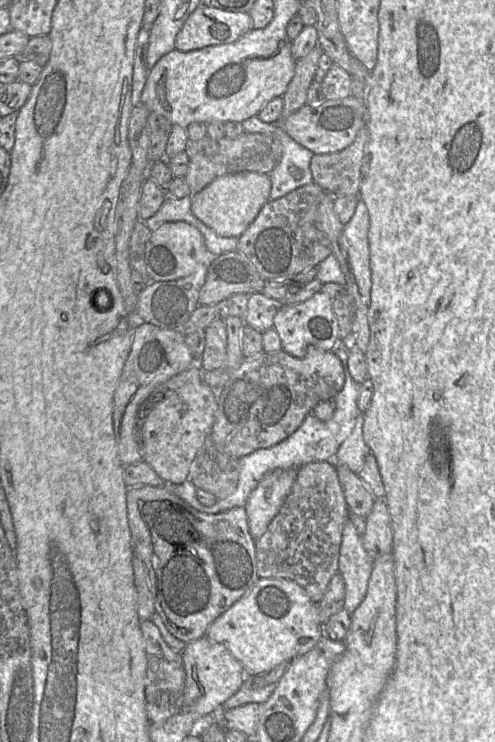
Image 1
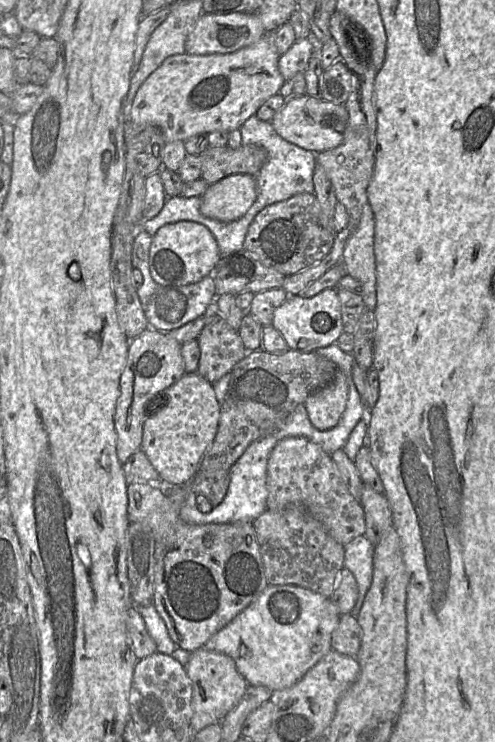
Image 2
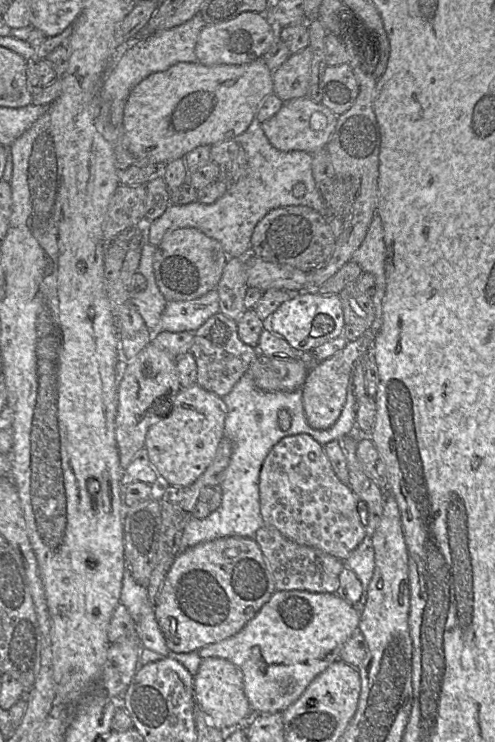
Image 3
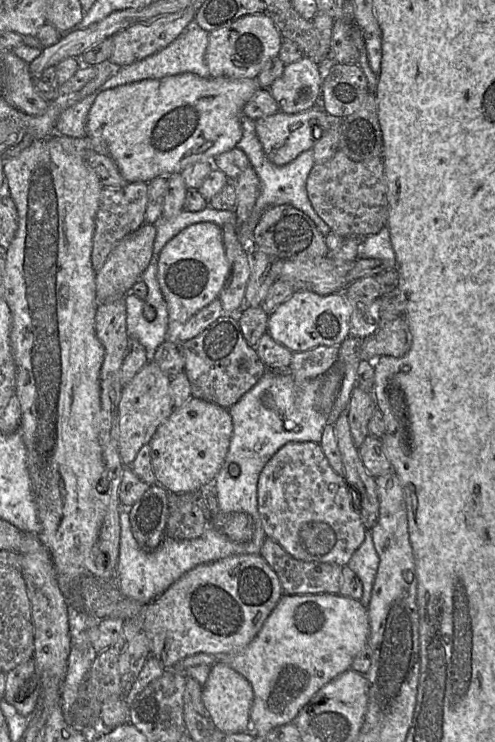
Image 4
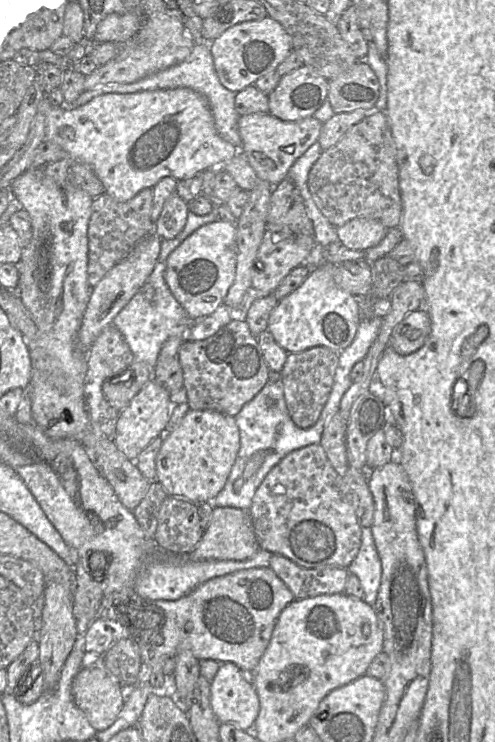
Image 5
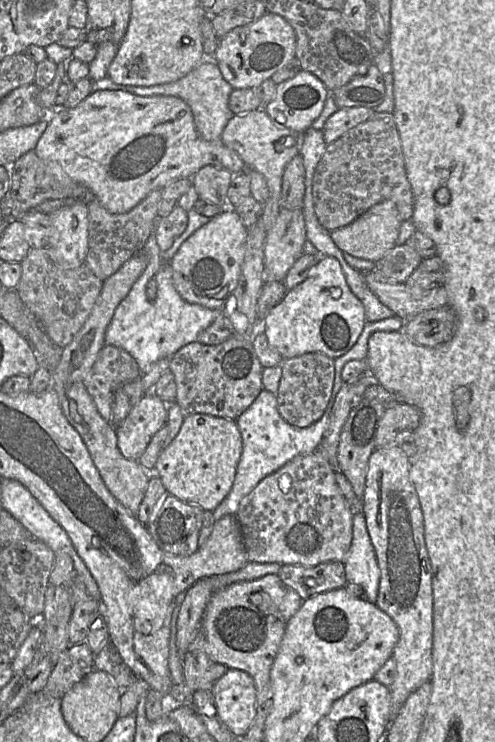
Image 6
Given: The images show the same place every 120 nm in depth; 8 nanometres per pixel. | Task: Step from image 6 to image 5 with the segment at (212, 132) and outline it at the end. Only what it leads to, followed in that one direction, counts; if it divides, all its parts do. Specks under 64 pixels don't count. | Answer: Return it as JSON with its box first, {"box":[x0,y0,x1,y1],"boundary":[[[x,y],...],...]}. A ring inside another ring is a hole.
{"box":[71,43,241,149],"boundary":[[[208,43],[195,44],[190,55],[182,62],[166,69],[157,71],[133,83],[107,83],[97,84],[89,90],[83,91],[71,107],[81,106],[97,95],[104,93],[135,93],[139,91],[154,91],[159,89],[174,89],[178,87],[190,88],[203,95],[211,110],[215,128],[219,136],[225,141],[240,149],[241,138],[238,132],[239,114],[235,109],[235,95],[233,91],[226,89],[219,81],[214,68],[213,57]]]}

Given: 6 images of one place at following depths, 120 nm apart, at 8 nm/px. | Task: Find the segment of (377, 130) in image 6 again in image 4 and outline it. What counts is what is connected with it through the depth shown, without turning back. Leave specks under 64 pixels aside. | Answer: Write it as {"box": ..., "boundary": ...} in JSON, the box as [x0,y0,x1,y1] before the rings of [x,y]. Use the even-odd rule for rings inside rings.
{"box":[306,150,389,237],"boundary":[[[338,150],[328,161],[314,164],[306,190],[313,209],[341,237],[367,237],[387,226],[389,204],[382,155],[356,162]]]}

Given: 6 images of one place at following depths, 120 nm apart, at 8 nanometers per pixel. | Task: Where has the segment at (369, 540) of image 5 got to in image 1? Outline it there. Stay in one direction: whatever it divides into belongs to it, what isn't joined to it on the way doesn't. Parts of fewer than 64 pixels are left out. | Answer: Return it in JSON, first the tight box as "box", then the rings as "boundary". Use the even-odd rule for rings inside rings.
{"box":[338,519,373,614],"boundary":[[[348,519],[342,532],[338,572],[345,583],[344,609],[349,614],[356,610],[366,595],[373,561]]]}

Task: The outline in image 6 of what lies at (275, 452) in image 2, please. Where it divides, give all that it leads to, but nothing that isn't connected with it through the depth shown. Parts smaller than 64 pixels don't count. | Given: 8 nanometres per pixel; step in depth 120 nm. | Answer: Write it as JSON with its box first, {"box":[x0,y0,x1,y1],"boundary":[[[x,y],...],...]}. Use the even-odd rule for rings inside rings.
{"box":[236,448,354,567],"boundary":[[[318,448],[309,454],[295,457],[261,480],[248,495],[242,498],[236,517],[248,562],[313,567],[330,561],[344,563],[351,547],[354,513],[336,482],[334,469]]]}

